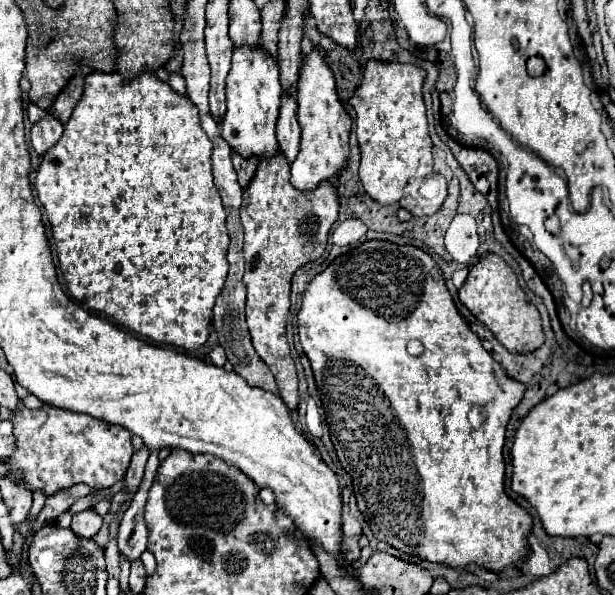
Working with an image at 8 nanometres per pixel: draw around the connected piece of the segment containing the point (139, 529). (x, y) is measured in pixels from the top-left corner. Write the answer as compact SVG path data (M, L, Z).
M153 450L149 460L147 460L145 478L143 478L143 482L141 482L129 510L125 512L123 522L121 522L119 552L129 562L137 560L147 548L147 526L145 526L145 520L143 520L143 508L145 508L147 492L153 484L153 476L157 472L157 466L159 466L159 450Z

